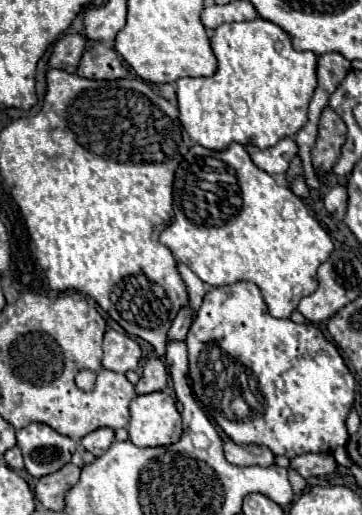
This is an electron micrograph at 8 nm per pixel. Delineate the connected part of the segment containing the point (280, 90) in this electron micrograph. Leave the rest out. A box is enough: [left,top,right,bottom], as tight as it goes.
[176,18,318,152]

